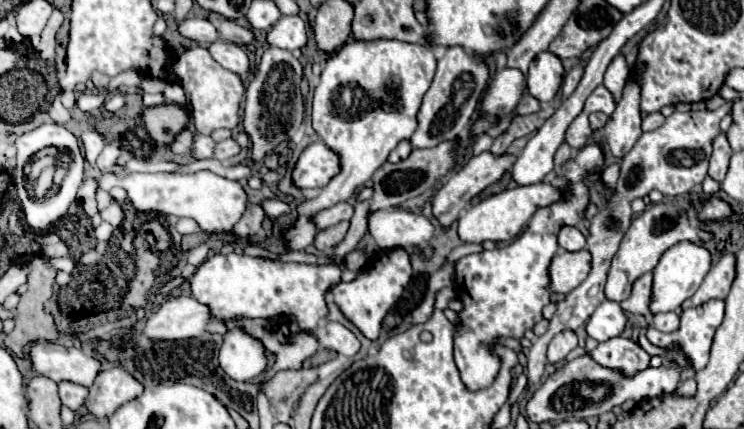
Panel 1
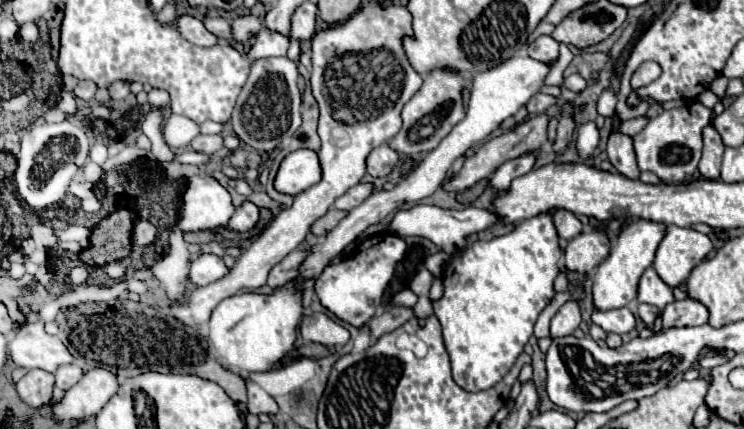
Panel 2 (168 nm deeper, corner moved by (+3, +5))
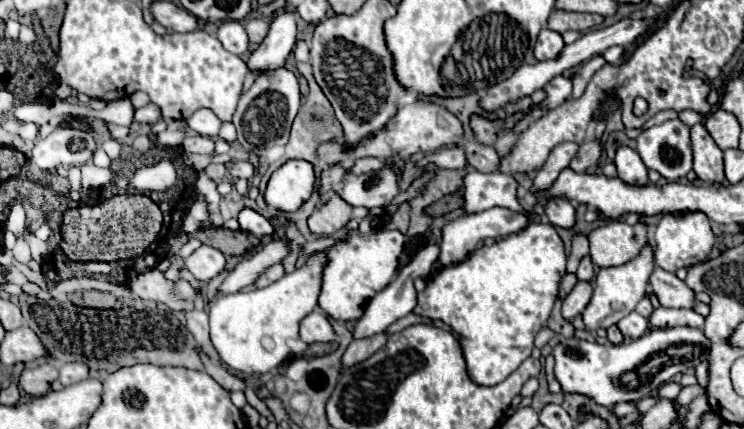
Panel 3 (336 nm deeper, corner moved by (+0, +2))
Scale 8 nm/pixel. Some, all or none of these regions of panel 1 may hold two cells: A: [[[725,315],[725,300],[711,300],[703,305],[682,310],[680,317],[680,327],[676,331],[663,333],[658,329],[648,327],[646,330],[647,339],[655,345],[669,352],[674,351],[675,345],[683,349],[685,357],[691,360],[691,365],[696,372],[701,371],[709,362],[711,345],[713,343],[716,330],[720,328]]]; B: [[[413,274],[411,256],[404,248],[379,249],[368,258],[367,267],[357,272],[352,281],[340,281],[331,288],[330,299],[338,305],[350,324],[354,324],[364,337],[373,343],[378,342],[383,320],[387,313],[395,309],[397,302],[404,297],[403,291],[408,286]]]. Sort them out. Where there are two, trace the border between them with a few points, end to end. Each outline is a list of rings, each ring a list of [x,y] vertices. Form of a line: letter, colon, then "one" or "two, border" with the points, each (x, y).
A: one
B: one

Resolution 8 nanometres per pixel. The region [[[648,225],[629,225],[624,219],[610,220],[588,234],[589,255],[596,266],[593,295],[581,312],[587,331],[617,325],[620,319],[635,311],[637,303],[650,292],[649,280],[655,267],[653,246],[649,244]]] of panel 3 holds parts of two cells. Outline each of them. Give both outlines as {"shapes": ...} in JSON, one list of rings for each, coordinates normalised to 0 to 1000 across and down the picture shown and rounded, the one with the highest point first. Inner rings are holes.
{"shapes":[[[[839,510],[820,513],[790,545],[792,594],[805,625],[839,618],[872,573],[871,524],[845,524]]],[[[878,573],[864,576],[860,594],[856,594],[839,618],[801,627],[798,648],[797,688],[790,711],[781,727],[781,741],[789,772],[800,779],[802,767],[829,758],[833,744],[853,725],[856,706],[874,681],[872,653],[880,622]]]]}

